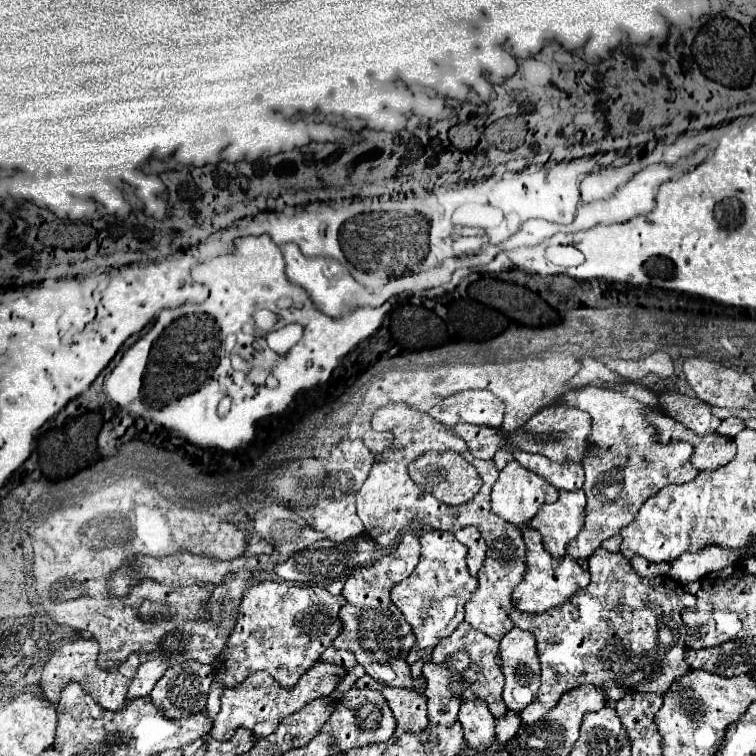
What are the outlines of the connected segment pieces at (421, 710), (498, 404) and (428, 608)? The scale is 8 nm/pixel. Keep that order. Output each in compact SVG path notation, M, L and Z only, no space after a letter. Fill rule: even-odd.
M382 687L380 693L388 701L396 717L394 741L398 741L404 733L422 733L428 727L424 693L410 689L392 689L392 687Z
M470 389L446 397L430 411L430 415L448 427L456 423L500 427L504 417L504 403L488 391Z
M426 531L420 535L422 555L412 571L412 575L398 585L394 585L390 599L404 613L412 627L416 643L408 653L408 665L418 659L426 659L432 649L464 621L464 603L476 589L476 579L466 569L466 547L452 535L444 531ZM428 577L428 579L422 579Z

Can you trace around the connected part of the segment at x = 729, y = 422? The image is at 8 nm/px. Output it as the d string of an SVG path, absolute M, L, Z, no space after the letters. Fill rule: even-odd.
M724 419L722 425L718 427L718 433L726 435L726 437L736 437L740 431L742 431L742 421L740 419Z

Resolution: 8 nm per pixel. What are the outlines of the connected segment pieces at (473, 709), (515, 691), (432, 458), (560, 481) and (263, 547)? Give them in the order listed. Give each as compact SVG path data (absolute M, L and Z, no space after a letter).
M466 701L460 707L460 723L464 729L464 741L478 755L494 743L494 717L484 701Z
M514 627L500 641L498 655L502 659L502 673L506 677L502 699L504 699L504 703L510 711L520 713L526 705L530 705L536 699L538 687L540 687L540 663L538 663L538 657L536 657L536 641L534 641L532 633Z
M426 451L424 455L416 457L416 461L408 465L408 473L412 481L418 483L424 491L432 493L438 501L448 505L460 505L464 501L470 501L480 491L480 485L482 485L476 469L468 465L468 461L460 453L450 453L450 451L444 451L444 453Z
M512 451L514 459L526 467L528 471L534 471L536 475L544 477L550 485L554 485L556 489L564 489L564 491L576 491L584 485L584 471L582 465L578 463L554 463L544 455L532 455L526 451Z
M252 535L252 537L248 539L248 543L246 543L244 557L254 557L254 555L262 555L262 553L270 555L270 553L272 553L272 547L270 547L266 541L262 541L260 537Z

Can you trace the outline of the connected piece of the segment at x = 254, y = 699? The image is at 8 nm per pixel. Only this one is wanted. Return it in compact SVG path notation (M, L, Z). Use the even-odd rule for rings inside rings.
M316 661L316 665L312 665L312 669L308 669L300 677L298 685L294 685L292 689L282 689L264 671L252 673L252 675L248 675L244 679L242 685L232 687L232 689L226 687L222 691L222 695L220 695L222 709L220 709L220 713L214 719L210 737L216 739L216 741L230 741L232 733L236 733L236 729L240 729L240 727L250 729L256 737L268 737L268 735L272 735L276 731L276 727L288 715L300 711L302 707L306 707L310 701L314 701L318 697L328 697L344 677L346 677L346 669L336 667L332 663L324 663L324 661Z

